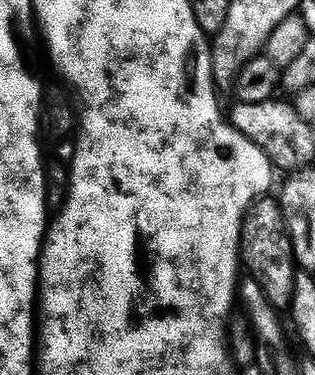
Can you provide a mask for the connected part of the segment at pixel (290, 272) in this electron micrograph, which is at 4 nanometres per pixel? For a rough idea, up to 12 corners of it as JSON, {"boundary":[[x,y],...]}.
{"boundary":[[273,197],[242,223],[240,258],[278,312],[291,309],[296,263]]}

